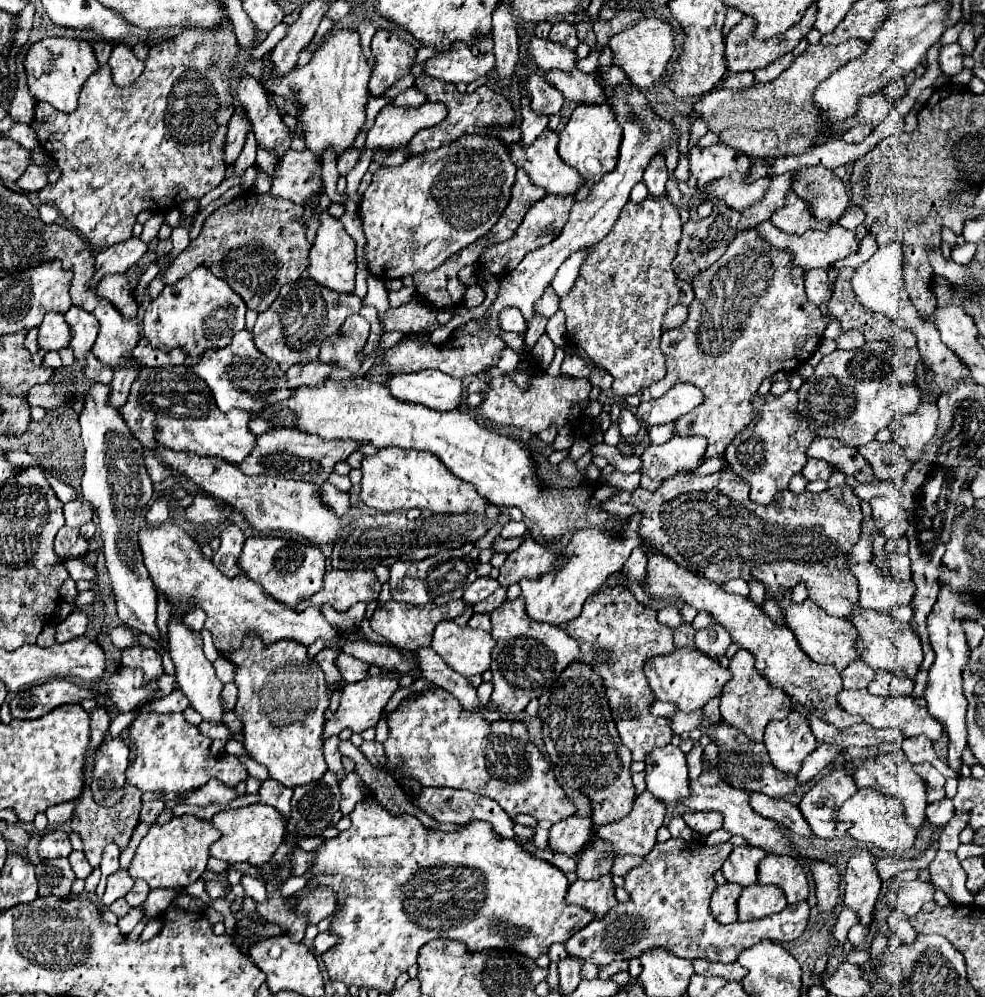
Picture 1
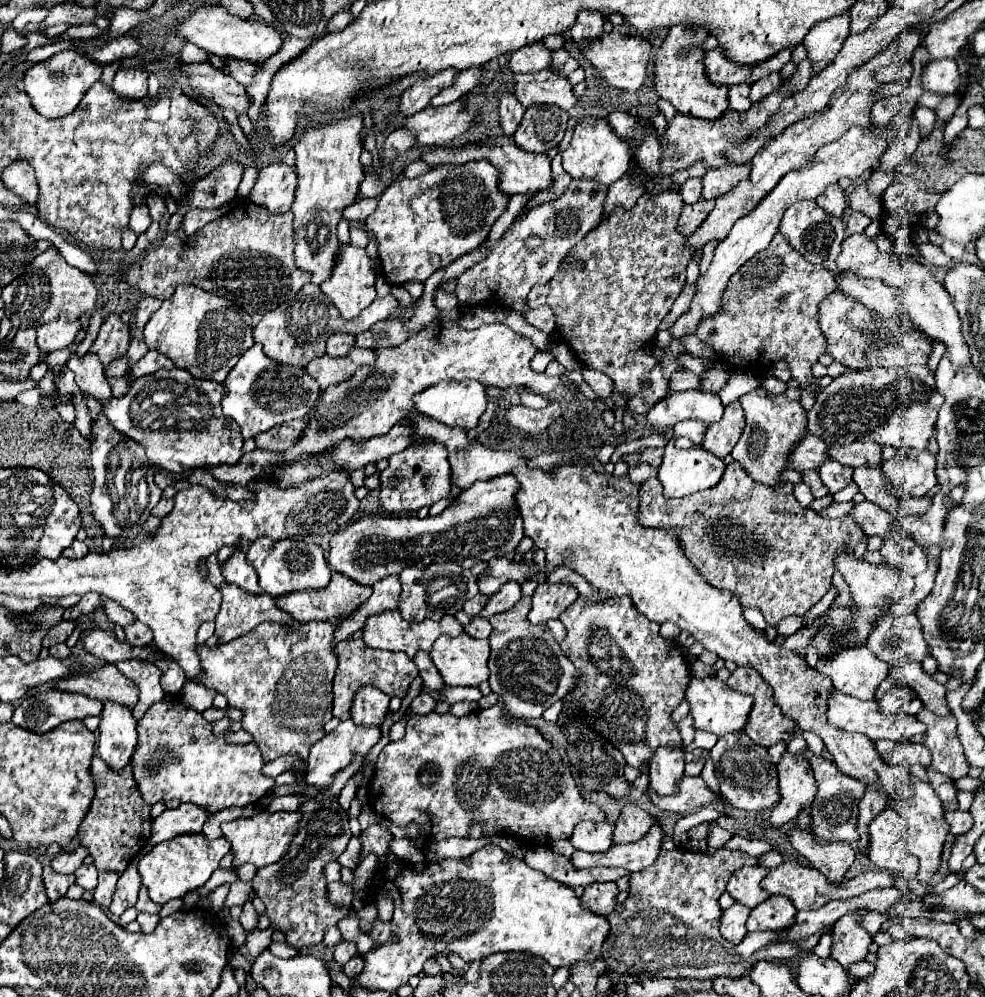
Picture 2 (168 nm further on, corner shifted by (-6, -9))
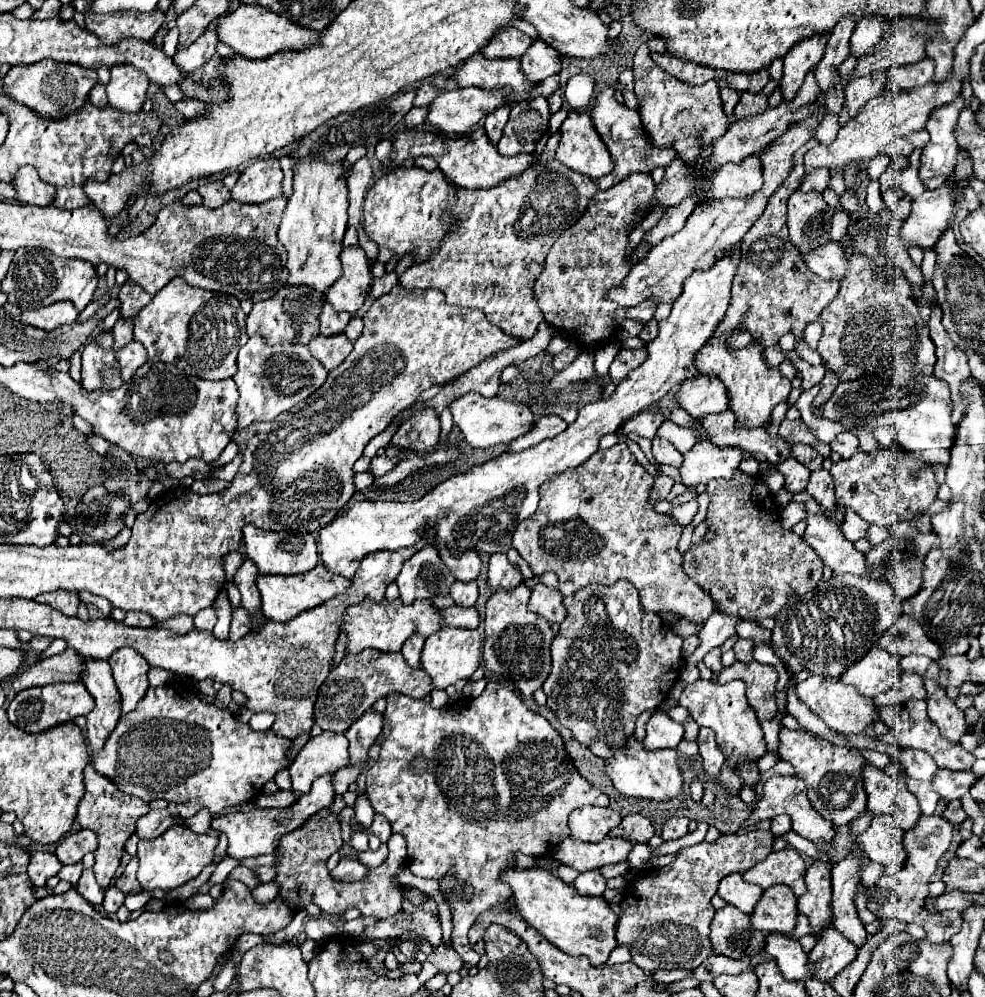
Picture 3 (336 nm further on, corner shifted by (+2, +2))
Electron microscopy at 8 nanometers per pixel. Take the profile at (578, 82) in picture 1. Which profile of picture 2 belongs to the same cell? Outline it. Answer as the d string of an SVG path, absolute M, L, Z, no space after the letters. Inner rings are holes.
M547 69L533 75L517 73L513 77L513 95L525 109L531 105L547 103L547 105L559 105L561 109L569 111L577 103L577 97L573 95L567 79Z

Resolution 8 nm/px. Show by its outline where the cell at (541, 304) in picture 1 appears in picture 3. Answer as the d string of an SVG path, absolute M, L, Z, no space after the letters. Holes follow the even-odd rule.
M549 160L547 166L533 164L521 176L511 178L495 188L461 190L453 208L455 216L459 218L459 228L445 236L435 256L423 264L413 264L403 274L403 280L399 278L399 284L403 282L403 288L439 288L449 304L479 308L501 330L519 338L531 338L543 320L543 312L531 296L531 286L543 268L551 244L563 230L583 216L597 190L599 186L593 178L569 170L559 160Z

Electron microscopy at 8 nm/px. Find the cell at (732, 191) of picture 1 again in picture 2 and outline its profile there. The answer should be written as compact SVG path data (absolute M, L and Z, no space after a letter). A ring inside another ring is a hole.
M699 199L693 205L685 205L679 215L679 233L691 235L695 231L695 227L699 227L699 223L703 223L703 219L707 217L707 211L711 211L713 205L715 205L713 199L711 201Z

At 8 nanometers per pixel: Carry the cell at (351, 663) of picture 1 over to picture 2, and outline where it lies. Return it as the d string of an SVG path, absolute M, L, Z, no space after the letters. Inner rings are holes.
M363 687L355 695L351 715L357 725L381 729L385 715L389 711L387 705L389 705L389 695L383 695L383 691L375 689L375 687Z

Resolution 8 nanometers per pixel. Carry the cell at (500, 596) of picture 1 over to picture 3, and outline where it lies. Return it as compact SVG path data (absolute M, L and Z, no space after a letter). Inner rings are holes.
M493 554L489 560L489 574L487 574L487 584L495 592L499 588L511 590L519 586L523 580L521 572L513 568L513 564L507 560L505 554Z

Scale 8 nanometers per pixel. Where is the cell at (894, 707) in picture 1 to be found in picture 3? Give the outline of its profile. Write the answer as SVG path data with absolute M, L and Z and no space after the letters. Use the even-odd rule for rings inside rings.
M809 676L805 682L797 684L797 696L807 704L807 708L825 720L825 724L843 734L863 734L867 726L881 722L879 708L871 698L861 696L853 686L843 684L831 676Z

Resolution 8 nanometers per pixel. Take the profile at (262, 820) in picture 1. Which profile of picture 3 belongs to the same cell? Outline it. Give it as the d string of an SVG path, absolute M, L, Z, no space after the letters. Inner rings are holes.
M331 774L321 776L315 780L311 792L299 796L291 806L287 808L253 808L249 812L235 812L227 816L217 816L213 818L213 830L221 830L229 838L227 854L235 860L249 858L249 856L261 856L261 854L273 854L281 836L291 832L293 828L299 828L309 816L319 812L321 808L327 808L333 804L333 786L331 786Z

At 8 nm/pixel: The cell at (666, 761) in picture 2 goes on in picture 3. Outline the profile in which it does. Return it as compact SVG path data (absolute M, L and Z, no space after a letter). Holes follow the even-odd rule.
M659 710L651 716L645 730L647 730L647 736L643 740L643 746L647 750L677 748L677 744L683 738L683 726Z

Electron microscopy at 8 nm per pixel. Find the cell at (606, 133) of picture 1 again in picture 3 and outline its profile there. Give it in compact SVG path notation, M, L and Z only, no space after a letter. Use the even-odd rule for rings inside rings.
M571 110L559 132L561 140L555 158L567 168L587 174L593 180L599 180L613 170L611 154L599 132L595 132L589 112Z

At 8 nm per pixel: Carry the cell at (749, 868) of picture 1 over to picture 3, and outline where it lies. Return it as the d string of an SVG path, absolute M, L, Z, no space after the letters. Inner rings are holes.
M733 872L731 876L725 876L719 884L719 892L717 892L727 904L737 906L739 910L743 910L745 914L751 914L755 904L759 902L763 890L755 884L749 884L743 880L743 876L739 872Z

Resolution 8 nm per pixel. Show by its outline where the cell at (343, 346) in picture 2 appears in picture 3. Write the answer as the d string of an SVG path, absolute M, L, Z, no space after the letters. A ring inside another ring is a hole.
M325 302L323 310L321 310L321 334L323 336L335 336L339 332L345 332L349 320L351 320L351 314L335 312L331 308L331 304Z

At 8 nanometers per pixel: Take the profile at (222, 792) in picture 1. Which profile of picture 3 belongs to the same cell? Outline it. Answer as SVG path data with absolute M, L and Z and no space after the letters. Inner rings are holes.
M167 808L149 810L145 816L139 818L135 834L139 838L157 838L159 834L167 832L175 824L179 824L179 818L177 816L171 816Z

